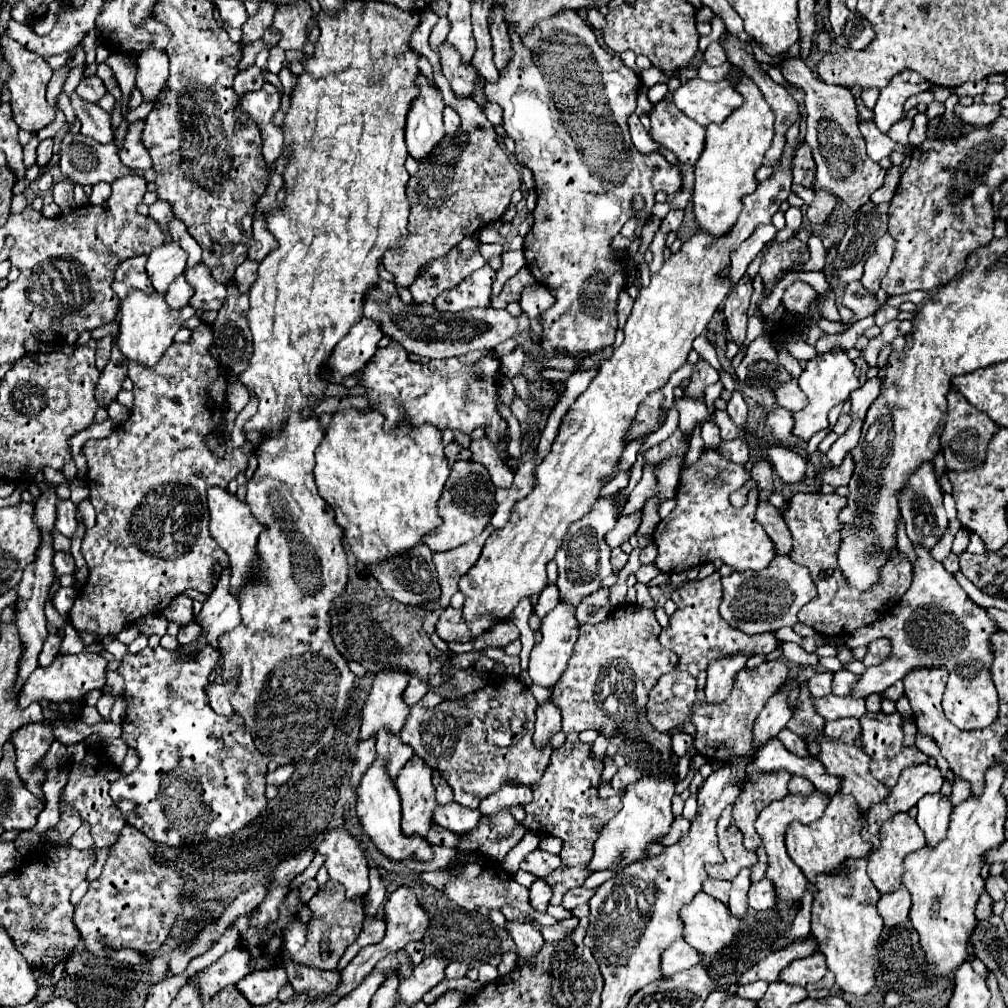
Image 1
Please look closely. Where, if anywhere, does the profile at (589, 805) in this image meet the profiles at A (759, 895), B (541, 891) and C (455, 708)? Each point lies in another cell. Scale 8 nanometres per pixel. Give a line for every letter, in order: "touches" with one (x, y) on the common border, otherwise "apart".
A: apart
B: touches (550, 887)
C: touches (544, 770)

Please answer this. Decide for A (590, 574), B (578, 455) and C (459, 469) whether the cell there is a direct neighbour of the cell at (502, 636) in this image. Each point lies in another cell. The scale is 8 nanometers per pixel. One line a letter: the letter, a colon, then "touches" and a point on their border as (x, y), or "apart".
A: apart
B: touches (501, 620)
C: apart

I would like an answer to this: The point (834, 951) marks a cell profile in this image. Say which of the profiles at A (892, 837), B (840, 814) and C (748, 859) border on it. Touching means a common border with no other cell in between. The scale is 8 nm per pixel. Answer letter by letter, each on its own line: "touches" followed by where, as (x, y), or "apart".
A: touches (869, 876)
B: touches (842, 866)
C: apart

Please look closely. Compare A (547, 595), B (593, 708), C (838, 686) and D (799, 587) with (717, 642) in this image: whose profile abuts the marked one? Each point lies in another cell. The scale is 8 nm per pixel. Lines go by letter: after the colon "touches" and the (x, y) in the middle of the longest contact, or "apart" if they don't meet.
A: apart
B: touches (668, 648)
C: apart
D: touches (728, 622)

